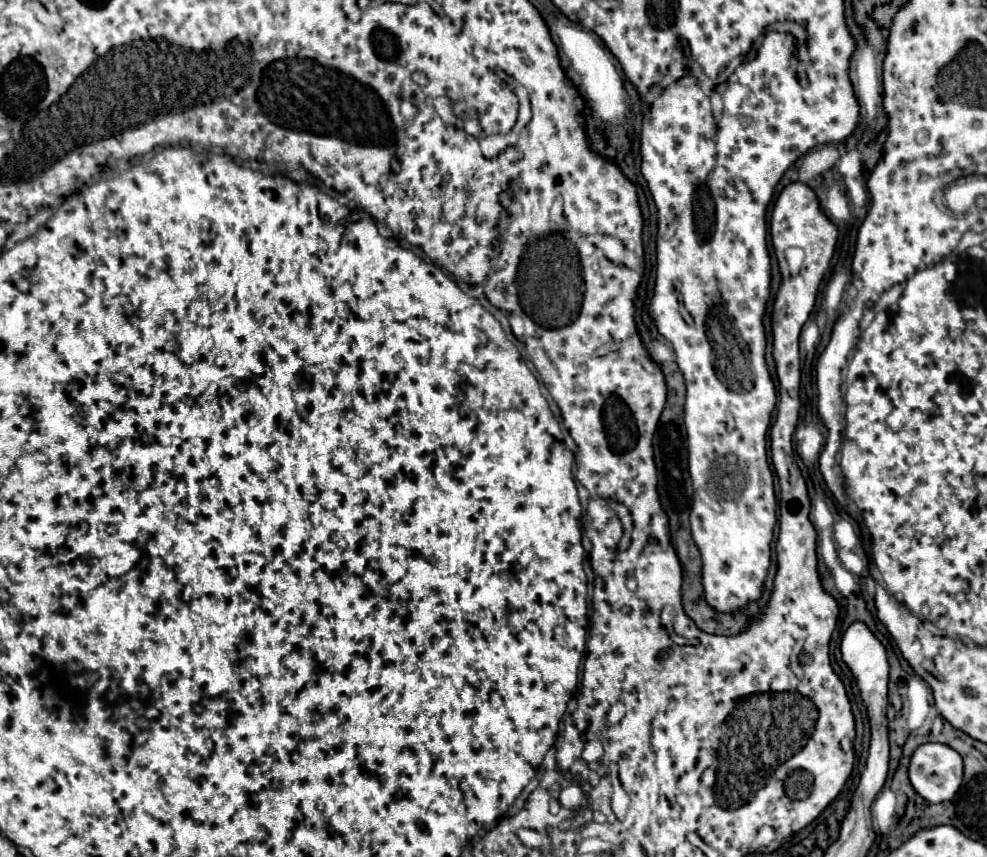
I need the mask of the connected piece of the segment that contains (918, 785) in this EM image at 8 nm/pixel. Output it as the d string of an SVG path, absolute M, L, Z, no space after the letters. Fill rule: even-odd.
M922 744L910 760L910 782L928 802L952 800L964 778L962 756L946 744Z

